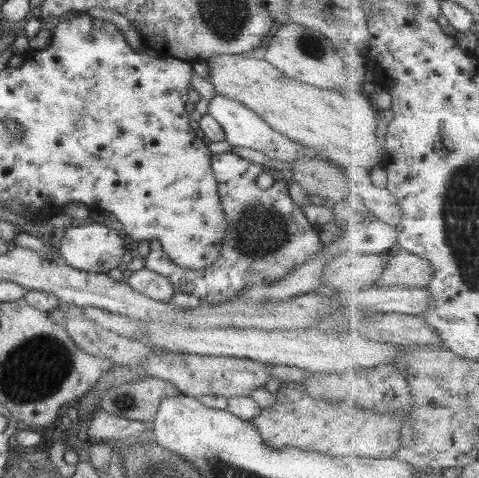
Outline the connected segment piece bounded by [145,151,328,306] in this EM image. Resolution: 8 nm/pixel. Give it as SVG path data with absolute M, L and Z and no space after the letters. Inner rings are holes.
M230 151L212 155L211 167L226 220L218 259L206 268L182 268L165 255L158 240L151 242L150 254L145 257L145 267L170 279L176 293L192 294L206 304L216 306L236 298L244 287L272 283L288 275L325 248L328 232L310 223L302 207L294 203L289 194L286 174L252 164ZM266 170L275 182L271 188L263 190L258 188L256 179Z

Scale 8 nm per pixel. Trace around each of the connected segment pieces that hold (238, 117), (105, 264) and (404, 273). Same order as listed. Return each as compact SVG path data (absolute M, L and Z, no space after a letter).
M216 94L212 100L209 100L208 114L217 120L225 132L225 140L231 146L242 146L242 148L252 148L259 150L270 158L276 158L284 162L285 165L292 163L298 157L314 157L318 152L308 146L300 146L300 143L290 140L288 136L284 136L281 132L274 130L270 124L264 122L258 114L250 110L240 101L230 99L224 95Z
M98 223L68 227L64 230L64 236L59 244L61 261L64 264L81 271L106 274L122 262L128 248L124 246L124 238L120 231Z
M402 248L389 258L386 272L375 283L375 286L404 285L405 287L428 288L434 280L434 276L435 270L432 261Z

